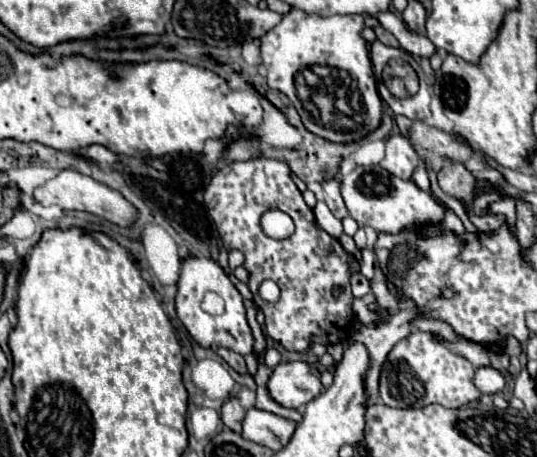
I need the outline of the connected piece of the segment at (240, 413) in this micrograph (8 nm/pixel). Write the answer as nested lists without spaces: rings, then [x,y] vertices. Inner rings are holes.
[[[230,397],[228,401],[224,401],[220,417],[222,417],[222,423],[224,423],[228,429],[232,429],[232,431],[240,433],[244,415],[246,415],[246,409],[238,403],[238,399],[236,399],[236,397]]]

